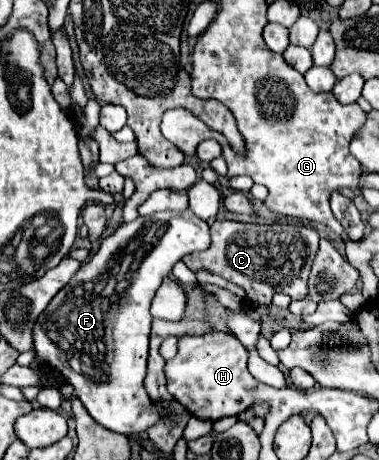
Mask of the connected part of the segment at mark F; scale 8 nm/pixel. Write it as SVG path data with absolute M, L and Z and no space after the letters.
M194 213L138 217L102 239L98 251L80 265L72 281L58 291L36 321L36 353L74 387L76 397L102 427L134 437L160 421L164 409L144 389L150 301L166 277L168 265L172 267L184 255L204 251L208 245L208 225Z

